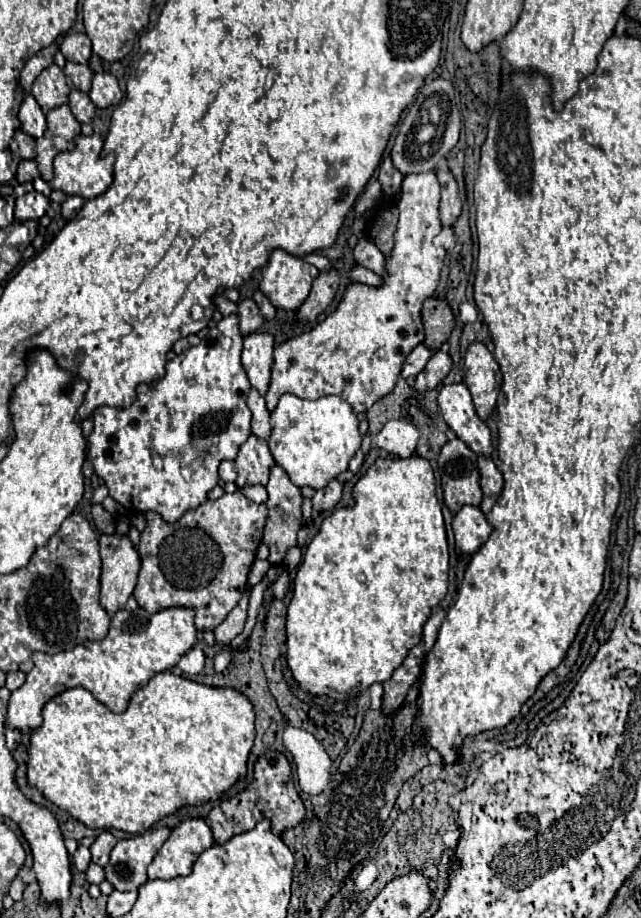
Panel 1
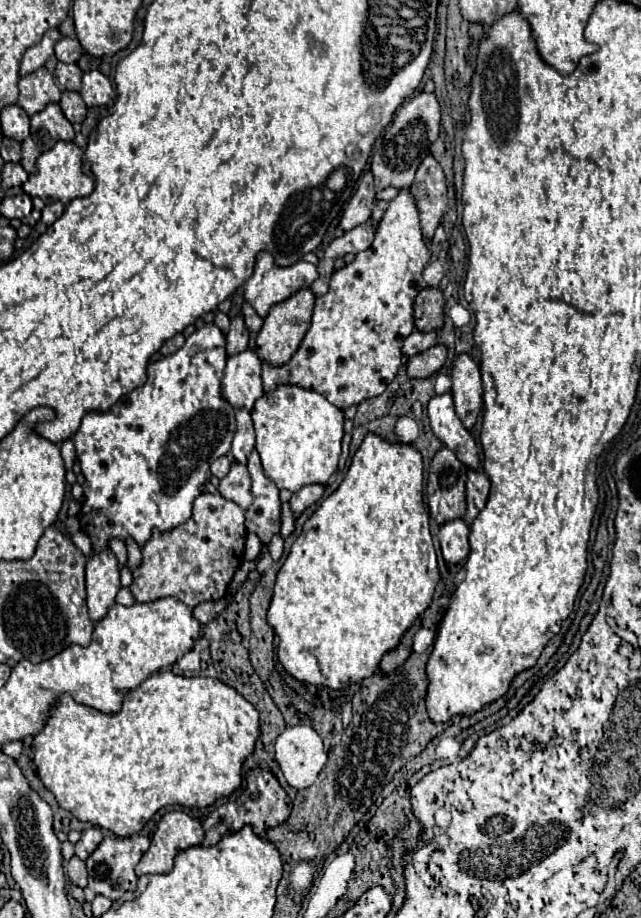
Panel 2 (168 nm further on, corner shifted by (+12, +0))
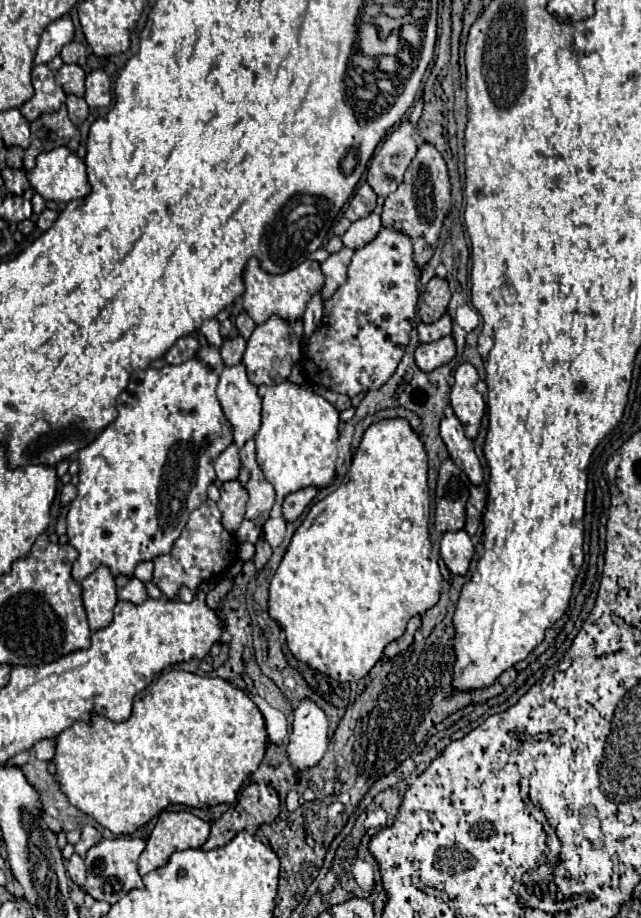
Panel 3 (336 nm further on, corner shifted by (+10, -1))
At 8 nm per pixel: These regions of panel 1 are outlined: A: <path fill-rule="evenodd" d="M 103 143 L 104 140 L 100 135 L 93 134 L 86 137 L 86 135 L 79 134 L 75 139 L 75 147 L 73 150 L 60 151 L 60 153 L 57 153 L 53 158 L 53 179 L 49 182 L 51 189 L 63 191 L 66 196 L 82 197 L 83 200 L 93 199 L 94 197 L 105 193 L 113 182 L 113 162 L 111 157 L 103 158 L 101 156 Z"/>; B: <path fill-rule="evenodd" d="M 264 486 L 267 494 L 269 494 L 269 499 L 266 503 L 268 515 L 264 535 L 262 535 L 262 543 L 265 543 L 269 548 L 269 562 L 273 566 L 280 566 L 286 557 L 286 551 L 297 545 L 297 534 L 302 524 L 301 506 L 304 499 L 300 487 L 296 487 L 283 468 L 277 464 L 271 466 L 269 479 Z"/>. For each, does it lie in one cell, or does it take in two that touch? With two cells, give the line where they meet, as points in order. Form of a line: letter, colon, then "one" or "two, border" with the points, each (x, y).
A: one
B: one

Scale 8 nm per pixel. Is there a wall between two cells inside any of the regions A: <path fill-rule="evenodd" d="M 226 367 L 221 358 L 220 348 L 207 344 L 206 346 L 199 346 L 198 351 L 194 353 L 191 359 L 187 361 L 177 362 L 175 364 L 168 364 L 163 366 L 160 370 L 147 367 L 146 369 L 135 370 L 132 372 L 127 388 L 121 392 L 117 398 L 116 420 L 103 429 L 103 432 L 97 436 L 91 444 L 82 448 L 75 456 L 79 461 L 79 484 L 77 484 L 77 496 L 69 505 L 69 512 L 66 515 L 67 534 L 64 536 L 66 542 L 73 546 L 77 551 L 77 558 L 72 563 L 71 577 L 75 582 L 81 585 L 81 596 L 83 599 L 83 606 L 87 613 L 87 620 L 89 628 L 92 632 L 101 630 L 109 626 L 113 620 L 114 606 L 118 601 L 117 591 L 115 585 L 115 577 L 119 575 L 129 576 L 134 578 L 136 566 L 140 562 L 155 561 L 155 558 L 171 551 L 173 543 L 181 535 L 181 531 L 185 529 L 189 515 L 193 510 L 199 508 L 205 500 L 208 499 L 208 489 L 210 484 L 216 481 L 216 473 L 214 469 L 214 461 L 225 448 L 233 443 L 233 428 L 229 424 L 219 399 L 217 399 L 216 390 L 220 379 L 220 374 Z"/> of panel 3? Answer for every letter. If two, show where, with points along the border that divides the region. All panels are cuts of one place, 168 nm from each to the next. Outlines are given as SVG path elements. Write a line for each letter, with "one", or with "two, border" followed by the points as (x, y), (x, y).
A: two, border (114, 577), (102, 564), (79, 582)

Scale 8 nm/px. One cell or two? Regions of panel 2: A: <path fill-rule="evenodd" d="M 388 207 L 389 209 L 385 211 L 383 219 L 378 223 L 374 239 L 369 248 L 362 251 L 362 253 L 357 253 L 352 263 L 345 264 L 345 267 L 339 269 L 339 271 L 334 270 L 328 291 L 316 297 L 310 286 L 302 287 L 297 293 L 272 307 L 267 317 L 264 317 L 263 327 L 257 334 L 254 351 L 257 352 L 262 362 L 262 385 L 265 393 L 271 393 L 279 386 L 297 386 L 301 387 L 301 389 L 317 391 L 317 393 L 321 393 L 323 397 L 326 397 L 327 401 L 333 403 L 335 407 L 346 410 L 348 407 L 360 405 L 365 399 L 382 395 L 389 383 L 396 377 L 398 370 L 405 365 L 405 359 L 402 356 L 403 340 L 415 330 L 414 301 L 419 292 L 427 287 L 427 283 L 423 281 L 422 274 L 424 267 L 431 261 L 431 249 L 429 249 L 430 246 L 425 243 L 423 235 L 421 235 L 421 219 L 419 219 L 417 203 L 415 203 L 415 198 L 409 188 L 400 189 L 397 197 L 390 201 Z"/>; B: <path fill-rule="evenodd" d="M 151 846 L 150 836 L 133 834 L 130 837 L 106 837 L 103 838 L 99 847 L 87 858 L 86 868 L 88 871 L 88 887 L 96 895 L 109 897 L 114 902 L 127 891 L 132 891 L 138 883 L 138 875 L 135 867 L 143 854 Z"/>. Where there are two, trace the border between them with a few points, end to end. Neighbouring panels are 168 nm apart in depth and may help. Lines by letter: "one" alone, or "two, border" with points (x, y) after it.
A: two, border (316, 297), (310, 322), (294, 353), (281, 364), (276, 365), (266, 361), (262, 362)
B: one

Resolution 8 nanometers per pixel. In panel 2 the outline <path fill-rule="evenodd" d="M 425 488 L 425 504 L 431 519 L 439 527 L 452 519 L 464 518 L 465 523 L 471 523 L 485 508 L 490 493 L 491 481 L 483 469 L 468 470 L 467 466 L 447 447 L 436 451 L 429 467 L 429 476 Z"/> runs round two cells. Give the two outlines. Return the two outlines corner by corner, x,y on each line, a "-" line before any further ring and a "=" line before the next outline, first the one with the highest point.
441,447
429,467
425,504
439,527
452,519
464,518
467,509
468,468
453,451
=
483,469
468,470
466,484
466,503
467,509
464,515
464,521
471,526
471,523
477,518
480,511
485,508
489,497
491,481

